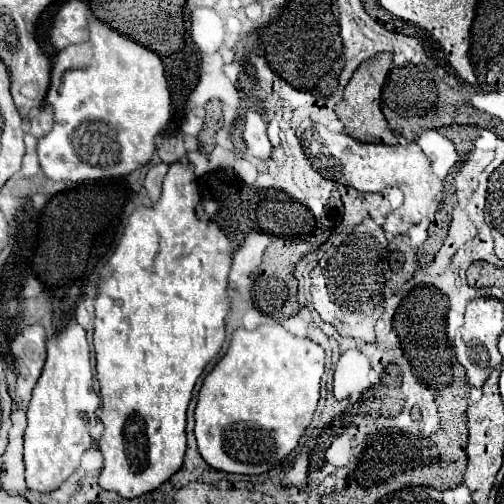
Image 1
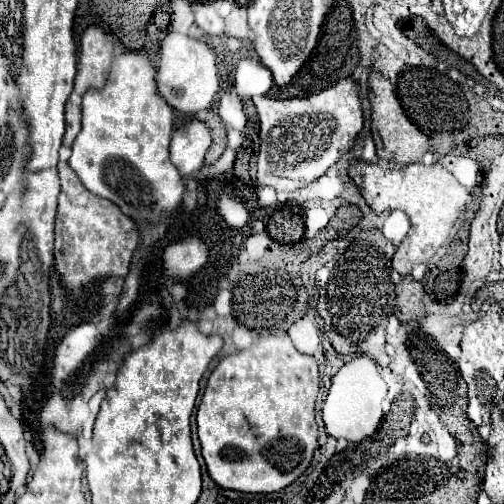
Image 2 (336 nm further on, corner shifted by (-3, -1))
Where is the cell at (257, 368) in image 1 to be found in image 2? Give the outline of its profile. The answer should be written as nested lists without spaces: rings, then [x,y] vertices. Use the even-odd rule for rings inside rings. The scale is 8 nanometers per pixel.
[[[261,335],[253,347],[227,355],[211,373],[199,411],[197,435],[201,441],[201,455],[205,459],[211,479],[221,489],[243,493],[275,493],[291,485],[313,461],[317,447],[315,399],[319,393],[317,361],[299,353],[287,335]]]

